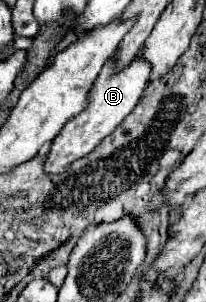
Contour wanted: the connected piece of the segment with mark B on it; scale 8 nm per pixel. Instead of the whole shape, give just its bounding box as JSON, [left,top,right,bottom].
[44,58,152,174]

